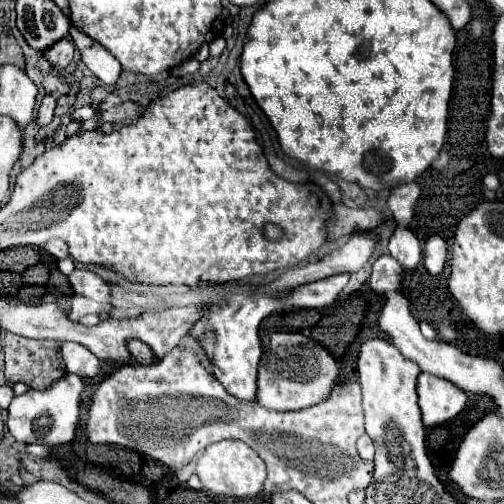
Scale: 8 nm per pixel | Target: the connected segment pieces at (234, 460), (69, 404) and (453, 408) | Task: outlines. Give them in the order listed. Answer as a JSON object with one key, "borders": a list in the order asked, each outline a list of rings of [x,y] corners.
{"borders":[[[[219,441],[219,443],[209,445],[199,457],[197,475],[209,493],[229,495],[229,497],[255,497],[263,491],[267,469],[265,469],[263,459],[247,443]]],[[[65,373],[63,379],[53,383],[47,391],[27,391],[21,397],[15,397],[9,405],[7,427],[11,435],[21,443],[39,443],[39,445],[63,445],[75,437],[80,416],[81,394],[85,383],[73,373]]],[[[431,373],[419,375],[417,395],[419,395],[419,407],[423,413],[425,427],[435,427],[445,421],[451,421],[463,411],[467,403],[465,391],[461,391],[457,385],[449,383],[447,379],[435,377]]]]}

